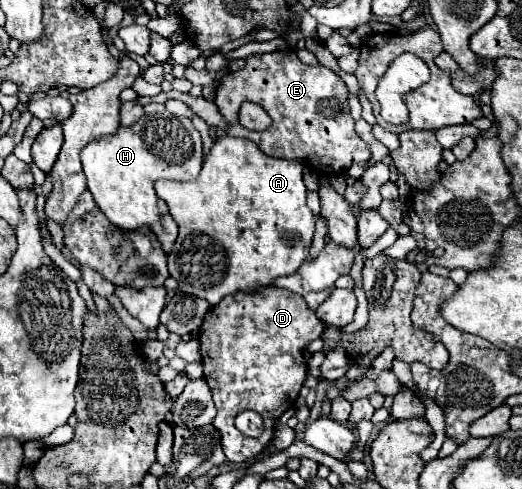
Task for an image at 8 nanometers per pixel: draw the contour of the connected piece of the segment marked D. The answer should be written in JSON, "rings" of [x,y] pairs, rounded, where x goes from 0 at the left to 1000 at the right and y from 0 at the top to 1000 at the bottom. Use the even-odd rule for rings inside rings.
{"rings":[[[511,587],[489,603],[469,603],[469,599],[435,603],[420,624],[397,636],[389,665],[381,673],[385,730],[389,730],[393,779],[408,804],[408,824],[416,832],[416,853],[408,869],[423,885],[427,922],[443,947],[469,947],[473,939],[496,935],[508,910],[523,898],[523,877],[527,877],[531,857],[554,832],[565,828],[573,800],[588,775],[588,742],[584,742],[580,722],[600,693],[615,689],[619,677],[623,677],[623,665],[603,648],[603,636],[588,628],[577,603],[557,599],[550,591],[531,591],[531,587]],[[473,836],[492,840],[508,861],[508,881],[492,898],[469,894],[446,869],[446,857],[462,840],[473,840]]]}

